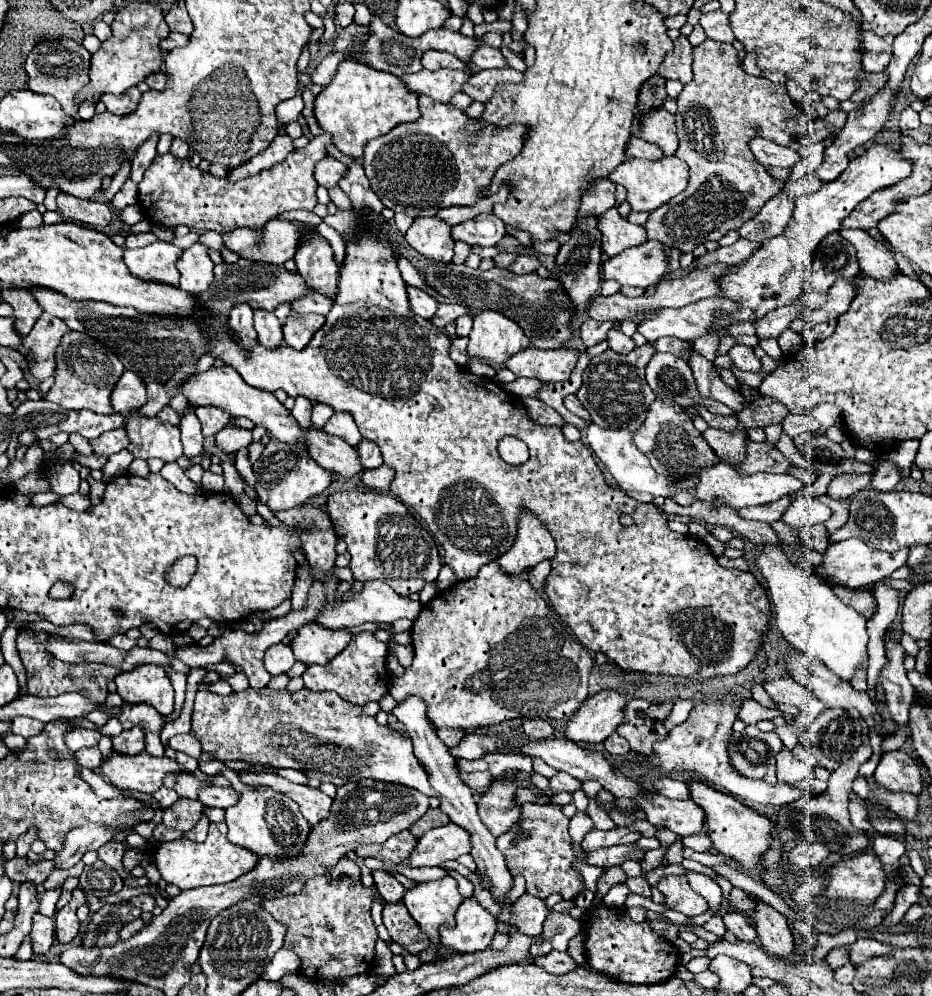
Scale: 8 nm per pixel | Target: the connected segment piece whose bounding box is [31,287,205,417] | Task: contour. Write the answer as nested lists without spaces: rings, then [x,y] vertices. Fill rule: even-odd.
[[[31,287],[31,293],[47,313],[59,317],[69,329],[93,335],[103,341],[103,345],[111,347],[125,369],[135,371],[145,381],[147,405],[139,409],[139,415],[143,417],[153,417],[169,405],[183,381],[195,373],[199,355],[205,353],[205,335],[199,327],[187,323],[187,319],[151,319],[151,315],[143,315],[131,307],[115,307],[101,301],[77,301],[47,287]]]

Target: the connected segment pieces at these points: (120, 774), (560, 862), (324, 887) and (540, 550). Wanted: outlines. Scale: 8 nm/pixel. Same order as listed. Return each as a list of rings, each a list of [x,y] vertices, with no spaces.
[[[111,751],[111,755],[99,765],[99,773],[107,777],[115,787],[141,793],[157,791],[163,777],[171,771],[181,771],[177,761],[171,761],[169,757],[153,757],[145,751],[139,755],[123,755]]]
[[[523,803],[521,821],[501,837],[497,837],[497,849],[507,861],[511,875],[523,875],[527,881],[527,893],[535,897],[549,897],[551,893],[561,893],[563,899],[575,899],[583,891],[583,881],[577,871],[571,869],[575,861],[571,849],[571,837],[567,833],[569,819],[561,813],[559,805],[539,805]]]
[[[315,877],[303,893],[265,901],[263,907],[279,921],[287,925],[287,945],[295,947],[301,959],[301,969],[311,979],[345,979],[365,973],[373,967],[377,927],[371,919],[371,903],[375,889],[363,887],[361,881]]]
[[[523,509],[517,523],[519,531],[511,549],[499,557],[499,565],[507,573],[517,573],[527,567],[535,567],[543,559],[555,555],[555,541],[547,527],[529,509]]]

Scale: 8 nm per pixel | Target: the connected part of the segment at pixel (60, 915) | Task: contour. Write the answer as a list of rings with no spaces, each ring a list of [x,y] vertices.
[[[75,889],[71,901],[59,909],[55,915],[55,937],[61,944],[72,942],[79,934],[80,922],[77,918],[77,909],[85,903],[85,893]]]

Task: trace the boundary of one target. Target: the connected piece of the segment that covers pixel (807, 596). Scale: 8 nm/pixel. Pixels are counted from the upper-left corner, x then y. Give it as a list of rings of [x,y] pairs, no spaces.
[[[777,545],[757,547],[755,563],[759,565],[769,587],[773,623],[795,649],[807,651],[823,661],[843,681],[851,681],[859,665],[869,663],[867,655],[867,621],[853,607],[845,605],[833,589],[823,583],[811,569],[799,569],[789,563],[787,555]]]

